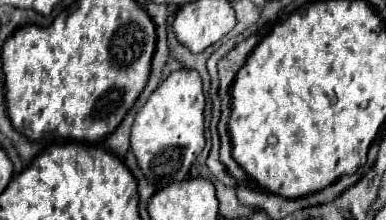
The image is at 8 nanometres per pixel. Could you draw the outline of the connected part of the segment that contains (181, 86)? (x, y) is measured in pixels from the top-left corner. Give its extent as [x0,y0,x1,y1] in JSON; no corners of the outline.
[130,68,204,188]

